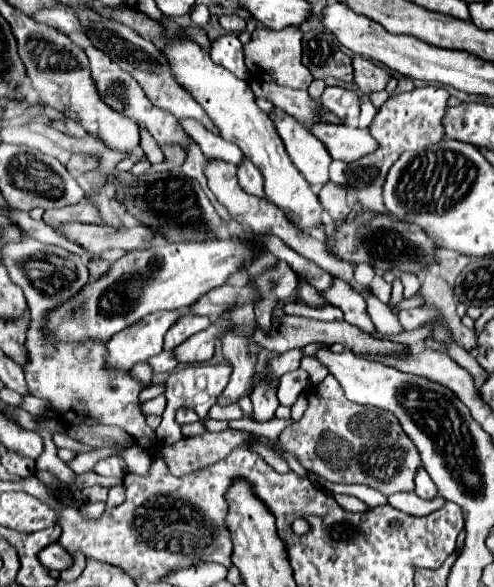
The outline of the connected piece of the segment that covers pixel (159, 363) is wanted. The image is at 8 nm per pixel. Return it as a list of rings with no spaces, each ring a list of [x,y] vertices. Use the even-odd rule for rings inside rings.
[[[163,350],[157,358],[151,358],[149,364],[151,364],[153,372],[171,372],[173,368],[177,368],[179,362],[173,358],[173,352],[165,352]]]

